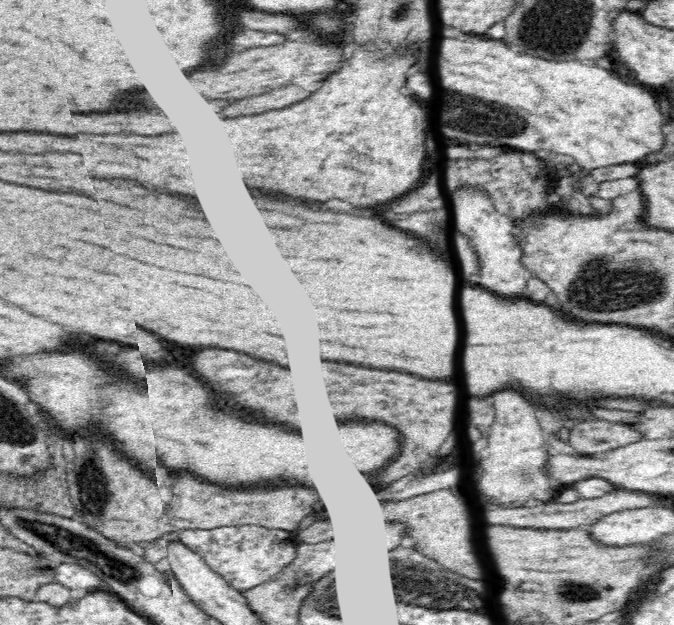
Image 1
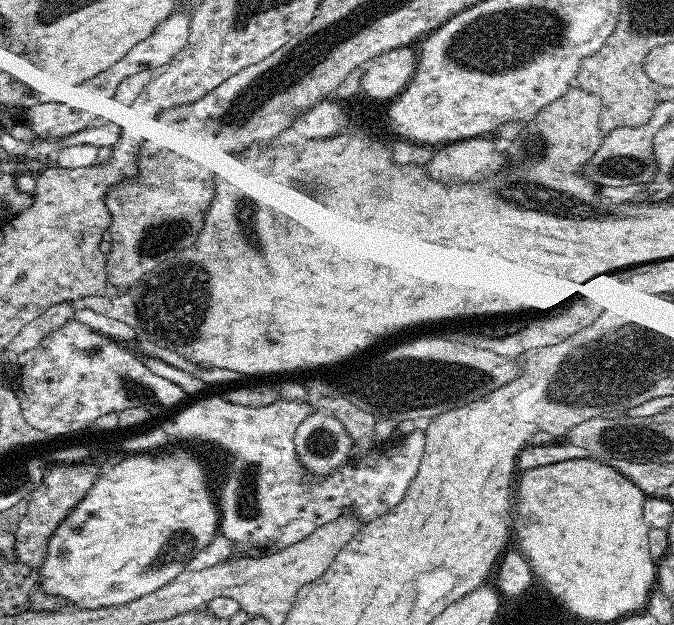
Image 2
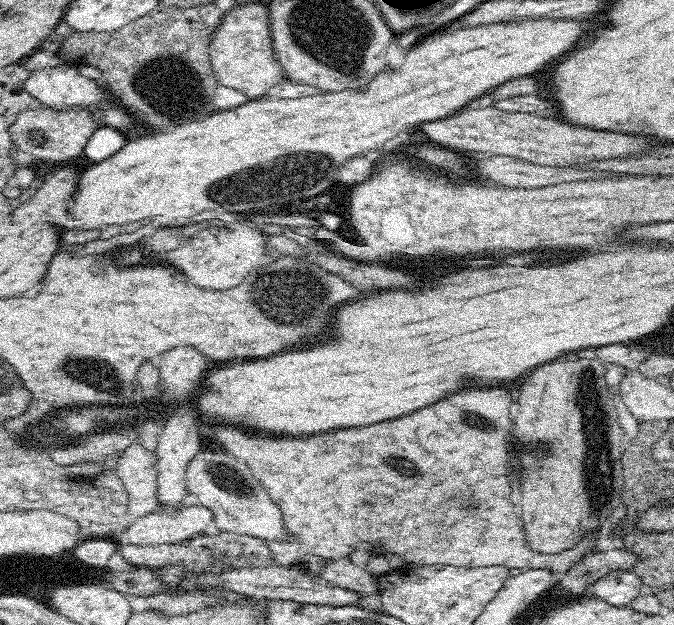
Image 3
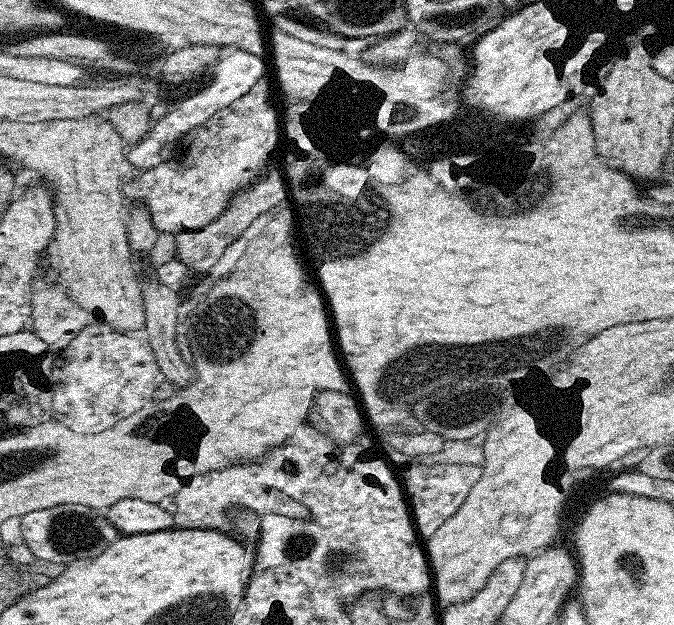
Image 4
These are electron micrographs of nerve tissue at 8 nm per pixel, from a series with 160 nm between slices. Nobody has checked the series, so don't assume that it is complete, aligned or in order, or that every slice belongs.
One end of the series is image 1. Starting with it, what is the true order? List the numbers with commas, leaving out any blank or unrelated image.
1, 3, 4, 2

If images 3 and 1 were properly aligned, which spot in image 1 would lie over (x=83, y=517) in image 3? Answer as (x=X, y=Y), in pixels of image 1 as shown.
(x=608, y=449)

